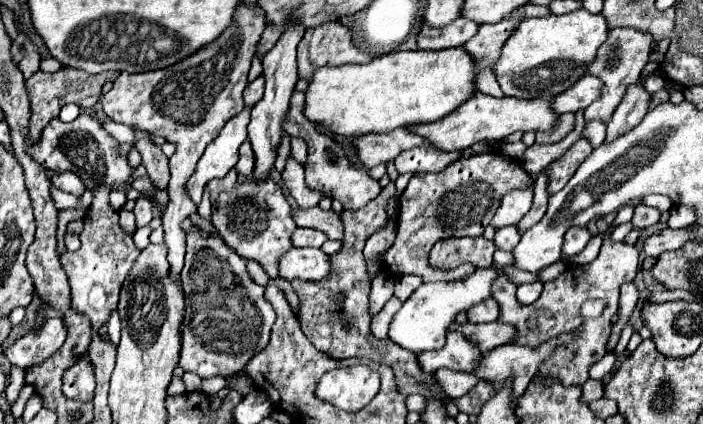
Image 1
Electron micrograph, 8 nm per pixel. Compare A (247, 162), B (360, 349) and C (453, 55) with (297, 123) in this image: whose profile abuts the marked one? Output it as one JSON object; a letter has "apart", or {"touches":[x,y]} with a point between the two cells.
{"A":"apart","B":{"touches":[364,204]},"C":{"touches":[305,115]}}

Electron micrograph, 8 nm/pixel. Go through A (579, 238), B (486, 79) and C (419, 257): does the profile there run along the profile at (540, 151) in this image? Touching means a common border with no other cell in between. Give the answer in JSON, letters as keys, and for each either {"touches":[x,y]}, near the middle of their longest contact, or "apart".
{"A":"apart","B":"apart","C":{"touches":[523,167]}}

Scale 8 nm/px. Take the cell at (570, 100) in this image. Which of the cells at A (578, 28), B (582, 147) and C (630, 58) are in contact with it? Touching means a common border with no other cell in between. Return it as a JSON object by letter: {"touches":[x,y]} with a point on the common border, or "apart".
{"A":{"touches":[569,87]},"B":"apart","C":{"touches":[600,89]}}

